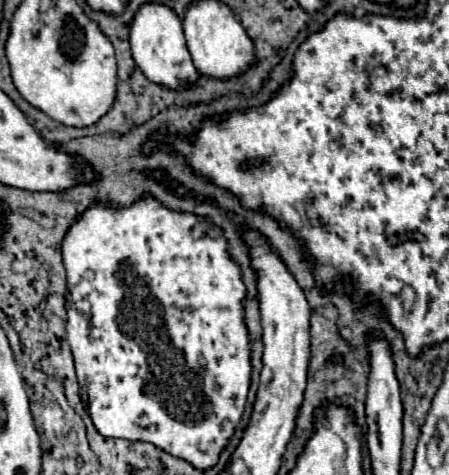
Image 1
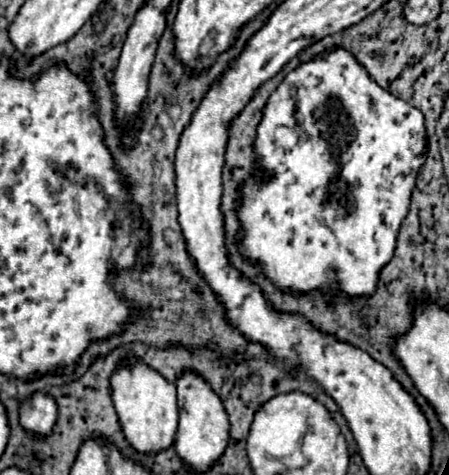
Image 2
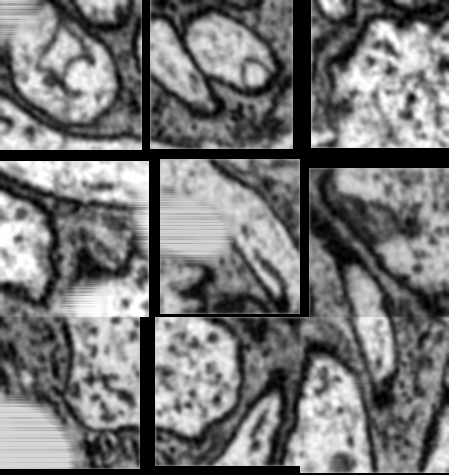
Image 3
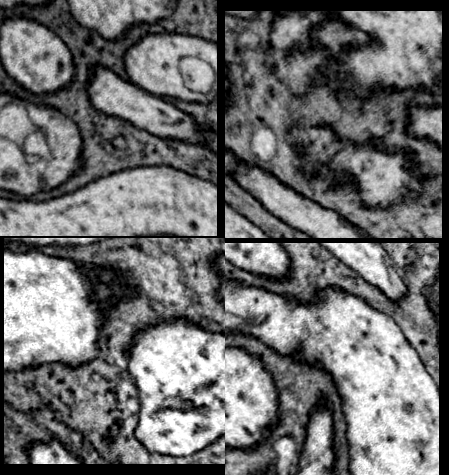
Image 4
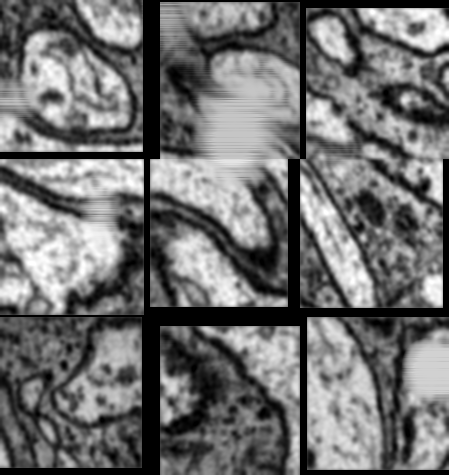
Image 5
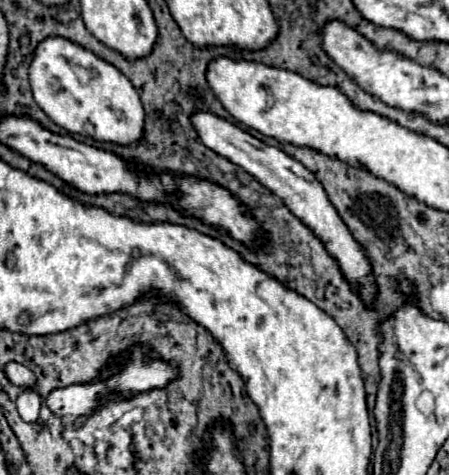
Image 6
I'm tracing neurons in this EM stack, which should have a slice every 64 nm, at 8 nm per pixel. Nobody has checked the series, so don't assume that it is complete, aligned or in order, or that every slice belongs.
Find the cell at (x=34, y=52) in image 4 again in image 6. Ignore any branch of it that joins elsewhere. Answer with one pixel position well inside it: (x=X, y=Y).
(x=119, y=17)

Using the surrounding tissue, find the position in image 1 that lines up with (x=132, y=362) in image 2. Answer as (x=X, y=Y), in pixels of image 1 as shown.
(x=255, y=86)

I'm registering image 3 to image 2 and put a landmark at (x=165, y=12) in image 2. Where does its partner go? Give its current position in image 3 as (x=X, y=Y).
(x=373, y=413)

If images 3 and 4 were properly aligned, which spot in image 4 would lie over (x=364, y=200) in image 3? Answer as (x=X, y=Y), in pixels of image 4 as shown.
(x=319, y=168)

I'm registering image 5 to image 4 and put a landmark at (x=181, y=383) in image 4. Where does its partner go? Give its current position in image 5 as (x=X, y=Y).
(x=119, y=359)

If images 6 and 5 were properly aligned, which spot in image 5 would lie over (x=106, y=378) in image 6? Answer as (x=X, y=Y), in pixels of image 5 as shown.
(x=98, y=379)

